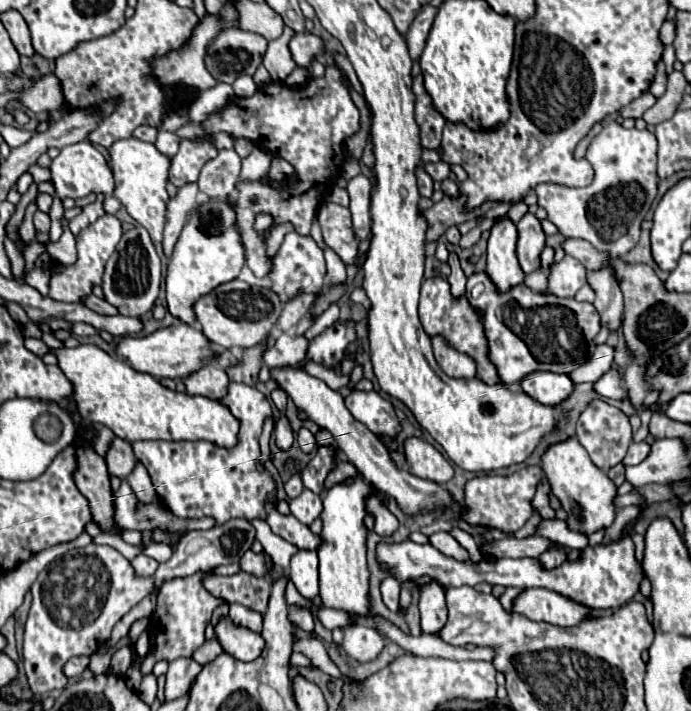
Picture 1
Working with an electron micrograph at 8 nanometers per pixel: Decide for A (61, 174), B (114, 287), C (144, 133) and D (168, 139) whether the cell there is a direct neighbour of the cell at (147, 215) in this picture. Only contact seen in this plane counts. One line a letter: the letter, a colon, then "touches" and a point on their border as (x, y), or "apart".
A: touches (113, 178)
B: touches (148, 233)
C: touches (142, 140)
D: touches (160, 151)

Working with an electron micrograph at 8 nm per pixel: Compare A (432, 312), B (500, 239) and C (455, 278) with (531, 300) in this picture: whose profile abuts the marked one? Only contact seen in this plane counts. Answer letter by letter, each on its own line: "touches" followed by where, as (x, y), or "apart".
A: touches (485, 337)
B: touches (496, 285)
C: touches (466, 285)

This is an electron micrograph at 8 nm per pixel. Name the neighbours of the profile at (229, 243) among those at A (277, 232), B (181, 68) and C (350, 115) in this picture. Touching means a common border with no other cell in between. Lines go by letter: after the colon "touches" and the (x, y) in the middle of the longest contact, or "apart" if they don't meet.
A: apart
B: apart
C: touches (237, 230)

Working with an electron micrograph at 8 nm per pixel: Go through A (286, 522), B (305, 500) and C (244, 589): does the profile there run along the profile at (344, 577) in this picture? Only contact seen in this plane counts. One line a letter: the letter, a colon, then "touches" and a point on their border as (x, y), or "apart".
A: touches (320, 543)
B: touches (321, 507)
C: apart

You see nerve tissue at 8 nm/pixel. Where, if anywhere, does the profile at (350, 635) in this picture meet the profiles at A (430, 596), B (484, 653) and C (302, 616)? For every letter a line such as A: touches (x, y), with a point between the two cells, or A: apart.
A: apart
B: touches (376, 628)
C: apart

